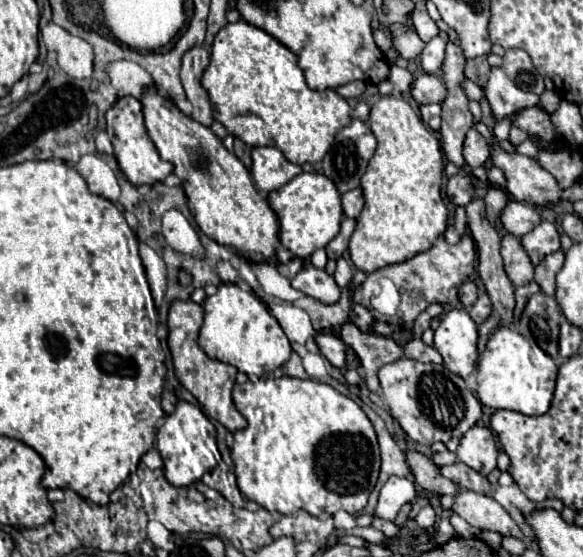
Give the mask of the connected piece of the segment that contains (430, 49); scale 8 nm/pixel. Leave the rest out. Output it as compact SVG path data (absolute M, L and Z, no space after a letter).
M436 36L432 38L426 46L424 46L424 52L422 52L422 68L426 74L436 74L440 68L442 68L442 62L444 62L444 48L446 48L446 42Z

